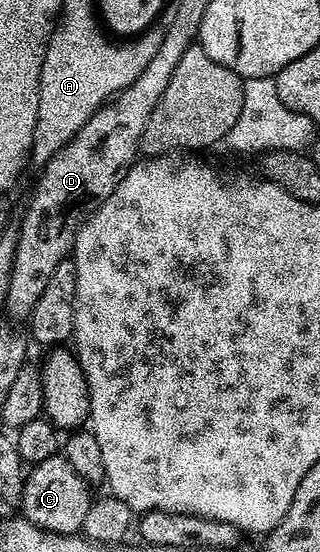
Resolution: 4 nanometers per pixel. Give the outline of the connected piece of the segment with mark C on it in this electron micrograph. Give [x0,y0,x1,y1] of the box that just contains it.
[19,453,93,534]

